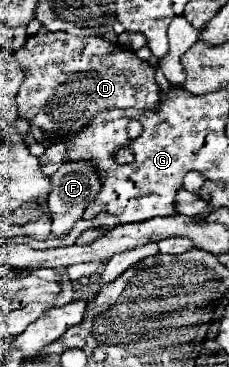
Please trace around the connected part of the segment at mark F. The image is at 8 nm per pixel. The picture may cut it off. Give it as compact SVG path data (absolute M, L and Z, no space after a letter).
M63 161L61 167L51 175L51 183L53 183L53 191L47 199L47 205L53 219L53 235L63 237L69 233L75 221L83 217L85 207L101 191L101 177L99 171L95 169L95 161L71 161L71 163Z

